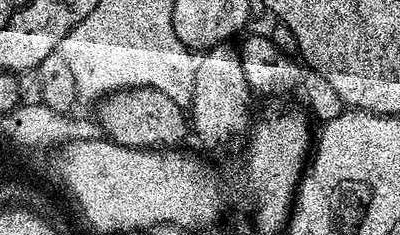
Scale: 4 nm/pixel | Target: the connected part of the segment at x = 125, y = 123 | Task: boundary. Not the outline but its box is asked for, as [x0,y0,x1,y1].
[97,87,189,149]

